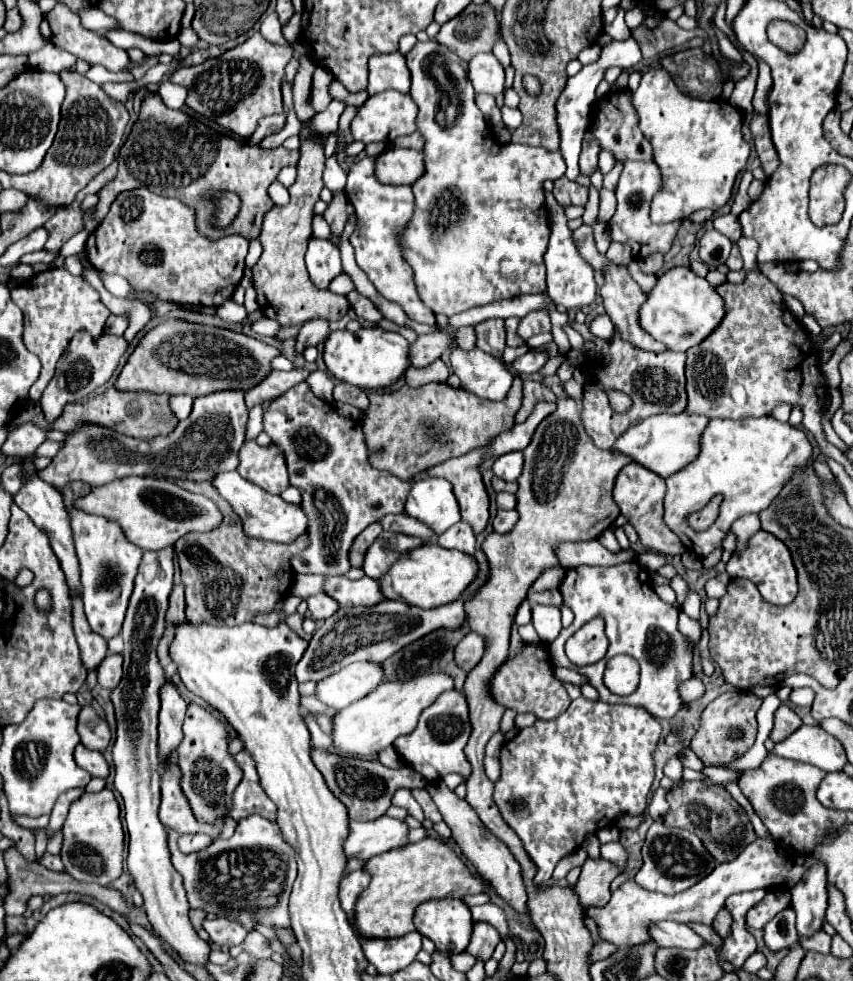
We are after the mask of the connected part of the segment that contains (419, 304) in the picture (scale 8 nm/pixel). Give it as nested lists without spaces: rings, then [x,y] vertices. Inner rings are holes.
[[[375,157],[357,159],[347,171],[345,193],[355,207],[357,229],[351,235],[351,245],[355,251],[357,265],[365,271],[375,289],[387,299],[397,303],[413,321],[417,323],[435,323],[431,309],[419,299],[415,291],[413,271],[401,253],[401,237],[413,215],[413,191],[411,187],[391,187],[375,179]]]

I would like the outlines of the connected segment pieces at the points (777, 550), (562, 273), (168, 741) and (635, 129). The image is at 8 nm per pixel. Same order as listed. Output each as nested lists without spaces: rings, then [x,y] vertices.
[[[767,531],[755,533],[755,537],[751,537],[751,541],[749,541],[749,547],[741,553],[735,553],[729,559],[727,573],[731,577],[751,579],[757,585],[761,597],[771,605],[787,605],[797,595],[797,571],[793,567],[791,553],[789,553],[789,549],[785,547],[783,541],[775,539]]]
[[[545,191],[547,199],[547,209],[551,215],[551,241],[549,249],[545,253],[545,265],[547,265],[547,293],[553,297],[557,305],[565,305],[567,309],[579,309],[589,305],[595,295],[597,295],[597,283],[595,283],[595,271],[583,263],[573,239],[571,239],[571,229],[567,227],[567,217],[565,209],[555,201],[551,191]]]
[[[165,683],[161,691],[161,709],[159,709],[159,755],[161,759],[169,759],[175,755],[183,739],[183,719],[185,719],[185,701],[175,689],[173,683]]]
[[[615,89],[609,91],[605,97],[597,99],[591,117],[591,133],[599,141],[599,145],[613,153],[613,157],[621,163],[625,161],[653,161],[653,147],[645,139],[639,129],[639,117],[631,107],[631,91],[629,89]]]

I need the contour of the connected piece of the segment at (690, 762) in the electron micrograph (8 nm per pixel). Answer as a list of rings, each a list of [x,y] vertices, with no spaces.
[[[683,747],[683,751],[679,753],[679,759],[683,763],[683,767],[689,767],[689,769],[695,769],[695,771],[701,771],[703,769],[703,763],[701,759],[689,749],[689,747]]]

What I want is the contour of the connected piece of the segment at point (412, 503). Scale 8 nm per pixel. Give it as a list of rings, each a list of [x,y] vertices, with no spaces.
[[[423,479],[413,483],[405,513],[431,527],[437,535],[461,521],[459,505],[447,479]]]

